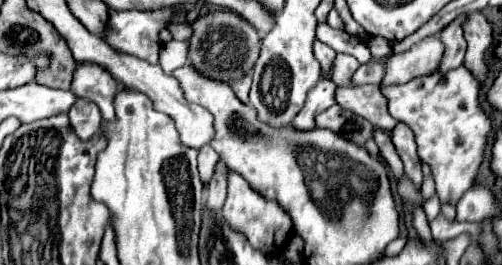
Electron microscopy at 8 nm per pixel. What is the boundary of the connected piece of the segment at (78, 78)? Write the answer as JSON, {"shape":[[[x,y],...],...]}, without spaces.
{"shape":[[[78,63],[72,91],[78,97],[88,97],[90,101],[94,101],[100,107],[104,123],[110,123],[114,119],[114,99],[118,93],[118,83],[106,69],[92,63]]]}

